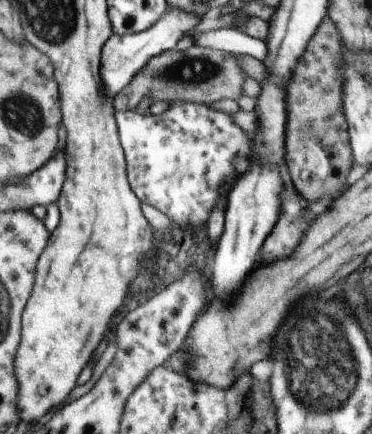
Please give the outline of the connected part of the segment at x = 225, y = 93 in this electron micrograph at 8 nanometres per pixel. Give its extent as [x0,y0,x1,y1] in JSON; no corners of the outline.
[115,45,247,112]

